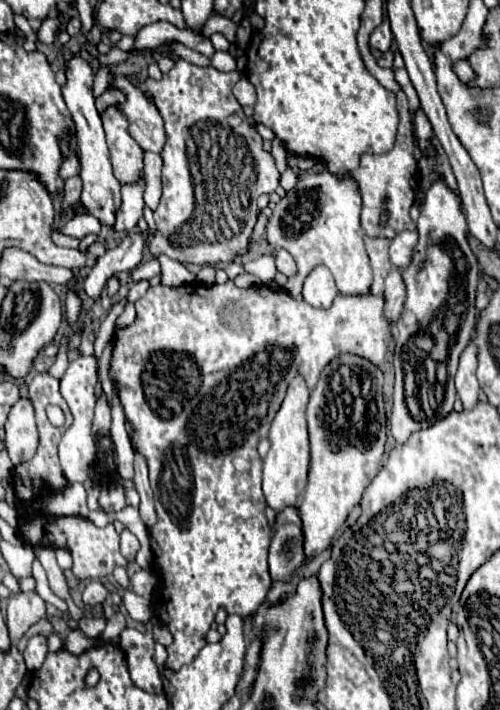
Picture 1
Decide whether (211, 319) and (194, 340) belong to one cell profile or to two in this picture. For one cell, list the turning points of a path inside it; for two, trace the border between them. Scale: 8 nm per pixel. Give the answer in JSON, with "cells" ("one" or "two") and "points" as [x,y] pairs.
{"cells":"one","points":[[208,338]]}

